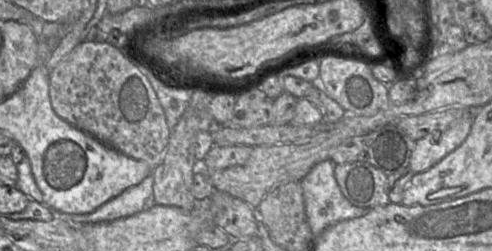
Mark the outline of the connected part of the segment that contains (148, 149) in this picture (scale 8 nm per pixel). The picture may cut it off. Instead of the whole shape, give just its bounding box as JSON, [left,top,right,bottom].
[49,39,170,170]

